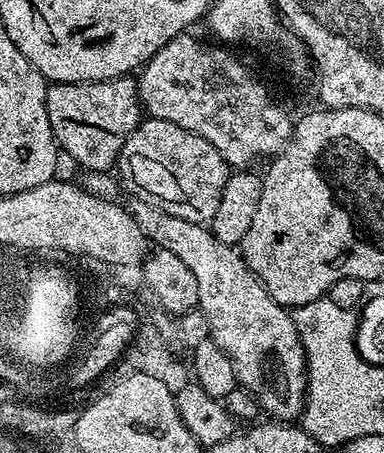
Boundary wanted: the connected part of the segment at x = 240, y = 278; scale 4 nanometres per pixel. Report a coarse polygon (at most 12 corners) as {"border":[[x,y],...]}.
{"border":[[141,198],[150,243],[207,288],[199,309],[270,419],[305,411],[292,313],[204,223]]}

